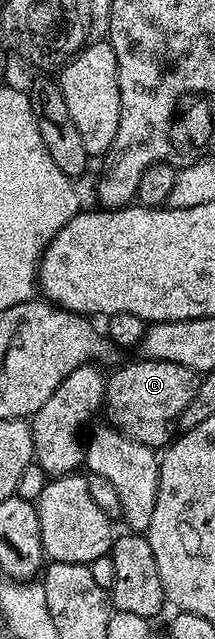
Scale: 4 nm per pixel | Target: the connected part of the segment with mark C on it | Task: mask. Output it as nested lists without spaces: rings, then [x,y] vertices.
[[[136,358],[133,364],[107,377],[102,408],[105,413],[108,411],[107,423],[111,427],[125,432],[132,440],[160,450],[173,439],[174,425],[195,397],[197,385],[197,373],[186,366],[165,360]]]

